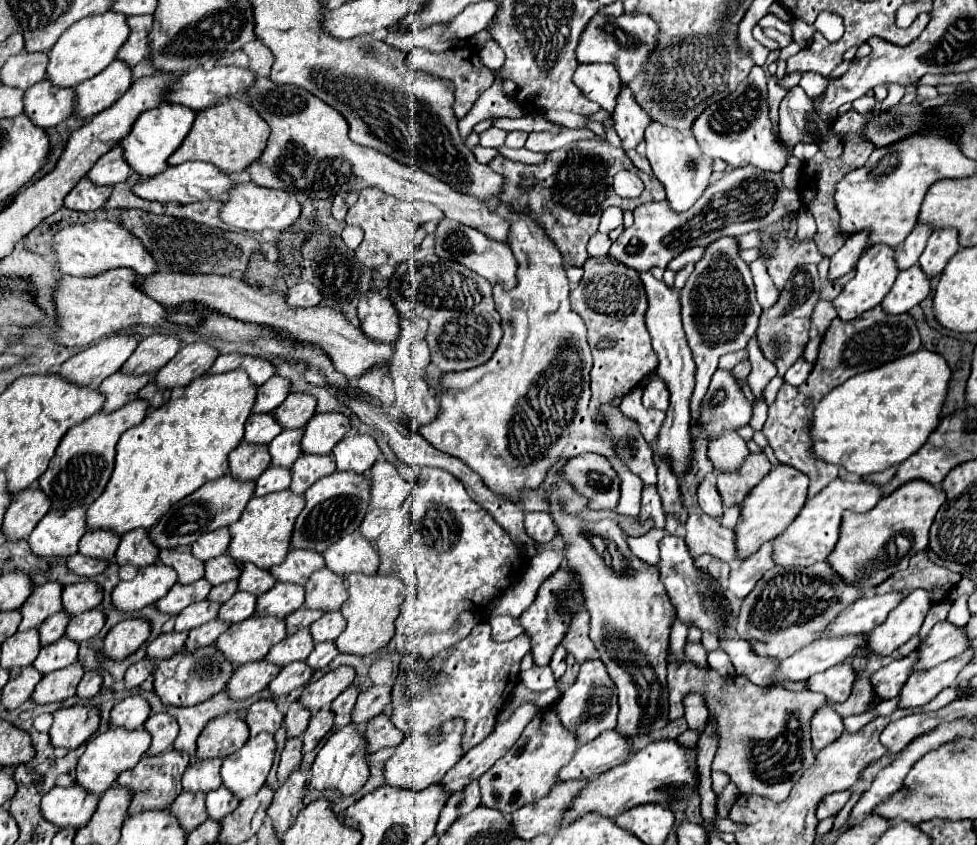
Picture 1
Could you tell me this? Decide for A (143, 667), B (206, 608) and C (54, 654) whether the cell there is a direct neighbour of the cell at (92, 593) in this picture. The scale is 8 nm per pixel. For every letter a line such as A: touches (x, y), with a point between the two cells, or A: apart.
A: apart
B: apart
C: apart

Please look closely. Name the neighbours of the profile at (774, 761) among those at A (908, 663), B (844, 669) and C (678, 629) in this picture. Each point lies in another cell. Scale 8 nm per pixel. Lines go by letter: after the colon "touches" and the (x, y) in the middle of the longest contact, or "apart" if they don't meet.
A: touches (874, 689)
B: touches (830, 699)
C: touches (675, 658)

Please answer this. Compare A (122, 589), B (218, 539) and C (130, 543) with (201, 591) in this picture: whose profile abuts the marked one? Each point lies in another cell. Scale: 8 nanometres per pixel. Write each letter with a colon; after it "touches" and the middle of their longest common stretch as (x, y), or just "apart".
A: touches (167, 592)
B: apart
C: apart

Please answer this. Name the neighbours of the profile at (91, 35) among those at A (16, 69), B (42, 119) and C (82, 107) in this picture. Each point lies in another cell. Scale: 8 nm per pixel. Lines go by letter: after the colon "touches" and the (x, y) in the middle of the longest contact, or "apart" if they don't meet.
A: touches (47, 64)
B: touches (58, 87)
C: touches (96, 75)

